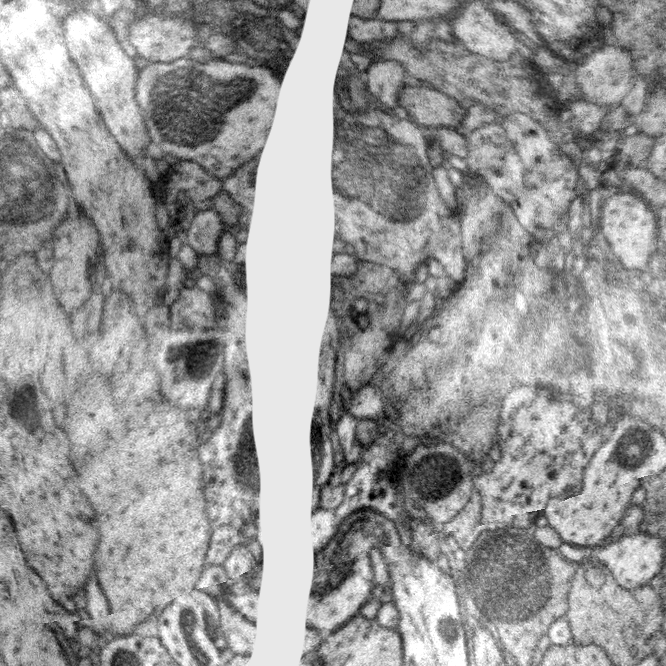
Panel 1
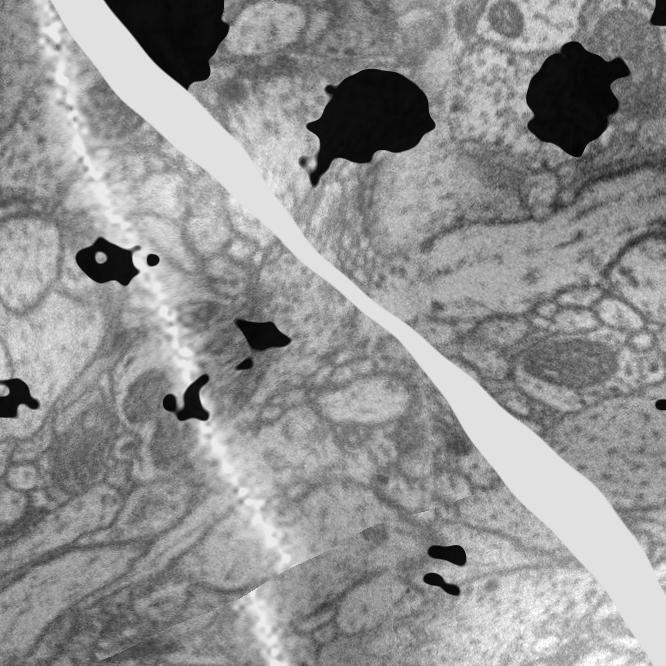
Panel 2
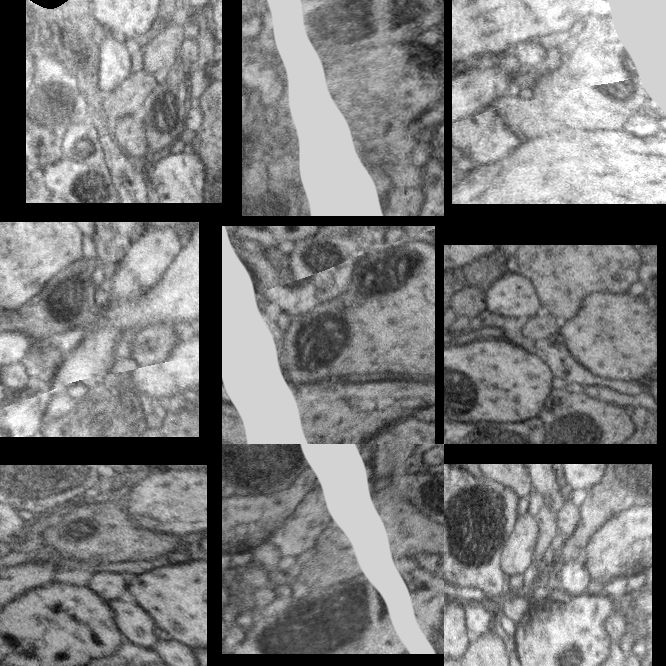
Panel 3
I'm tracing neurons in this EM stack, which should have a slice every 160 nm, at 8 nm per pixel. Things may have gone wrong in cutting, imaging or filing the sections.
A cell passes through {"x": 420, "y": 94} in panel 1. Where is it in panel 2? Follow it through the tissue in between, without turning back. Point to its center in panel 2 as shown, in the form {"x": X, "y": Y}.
{"x": 208, "y": 231}

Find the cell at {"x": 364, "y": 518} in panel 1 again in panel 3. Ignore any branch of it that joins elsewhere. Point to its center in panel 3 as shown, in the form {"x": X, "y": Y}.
{"x": 185, "y": 600}

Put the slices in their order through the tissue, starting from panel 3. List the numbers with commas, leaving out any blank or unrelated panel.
3, 2, 1

